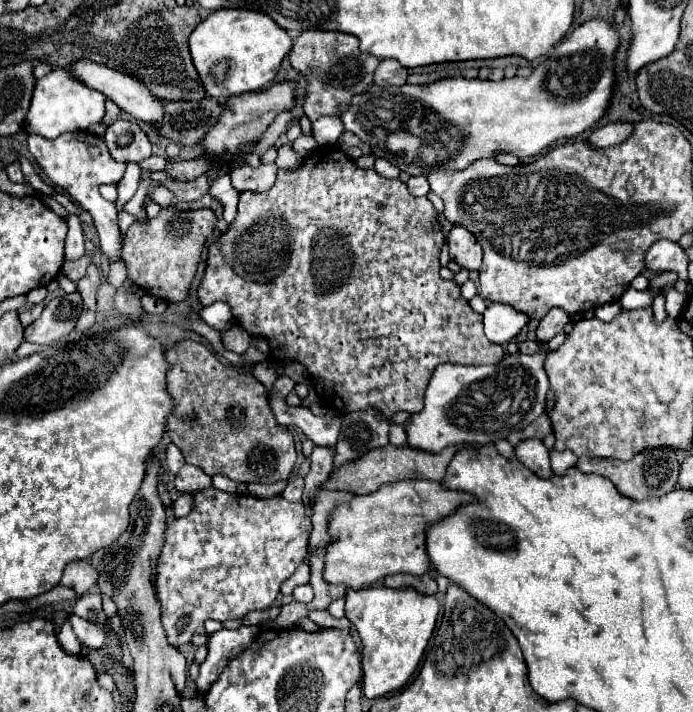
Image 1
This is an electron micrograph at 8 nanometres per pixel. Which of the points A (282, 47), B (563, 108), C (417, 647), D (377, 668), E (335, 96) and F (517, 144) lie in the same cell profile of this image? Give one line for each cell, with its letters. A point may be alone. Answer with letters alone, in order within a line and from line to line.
A
B F
C D
E

